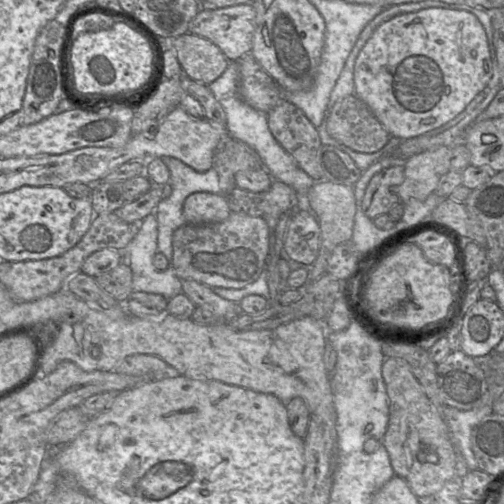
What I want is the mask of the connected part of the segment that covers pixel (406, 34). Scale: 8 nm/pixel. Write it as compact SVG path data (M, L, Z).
M428 8L397 15L379 25L372 33L358 57L354 66L355 95L360 98L373 112L391 136L402 140L421 136L448 123L459 115L467 105L483 91L493 76L493 62L490 55L488 38L479 19L468 11L456 11L443 8Z

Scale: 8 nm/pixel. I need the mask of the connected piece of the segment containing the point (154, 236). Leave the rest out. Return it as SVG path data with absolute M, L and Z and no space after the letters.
M155 212L141 221L141 228L133 240L123 250L123 263L132 270L132 289L135 292L161 294L166 299L182 293L182 280L177 276L174 268L169 266L164 271L158 271L153 265L153 259L158 252L158 223Z

